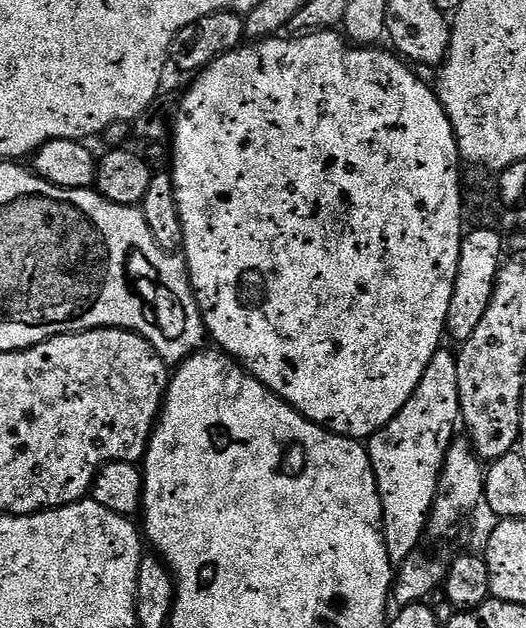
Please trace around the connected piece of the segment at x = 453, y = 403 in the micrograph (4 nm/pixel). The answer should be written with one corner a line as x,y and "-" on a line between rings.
443,346
433,354
409,402
366,445
381,498
383,537
392,565
400,566
416,555
415,547
428,531
447,452
457,436
455,423
460,420
457,356

